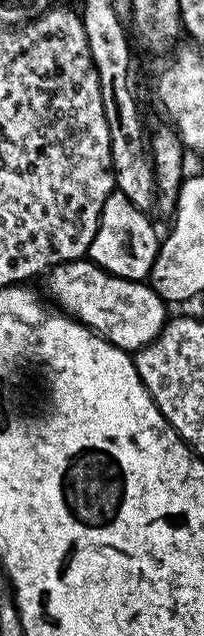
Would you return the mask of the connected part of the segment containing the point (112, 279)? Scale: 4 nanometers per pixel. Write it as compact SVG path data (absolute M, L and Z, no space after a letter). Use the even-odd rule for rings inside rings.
M88 258L60 264L47 273L47 280L48 292L56 299L59 311L129 354L154 342L170 319L169 305L152 289L151 283L115 276Z

